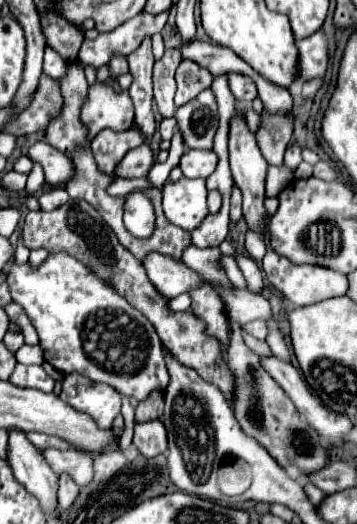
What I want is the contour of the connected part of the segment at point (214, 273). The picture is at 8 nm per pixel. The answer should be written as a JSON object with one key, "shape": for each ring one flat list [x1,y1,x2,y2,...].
{"shape":[[194,244,190,248,186,248,186,254,182,256,182,262,192,268,194,272,198,272,200,276,204,276,206,280,210,280,212,284,220,286,220,288,228,288,234,290,234,284,228,280,224,268,222,268,222,252,220,248,196,248]]}

